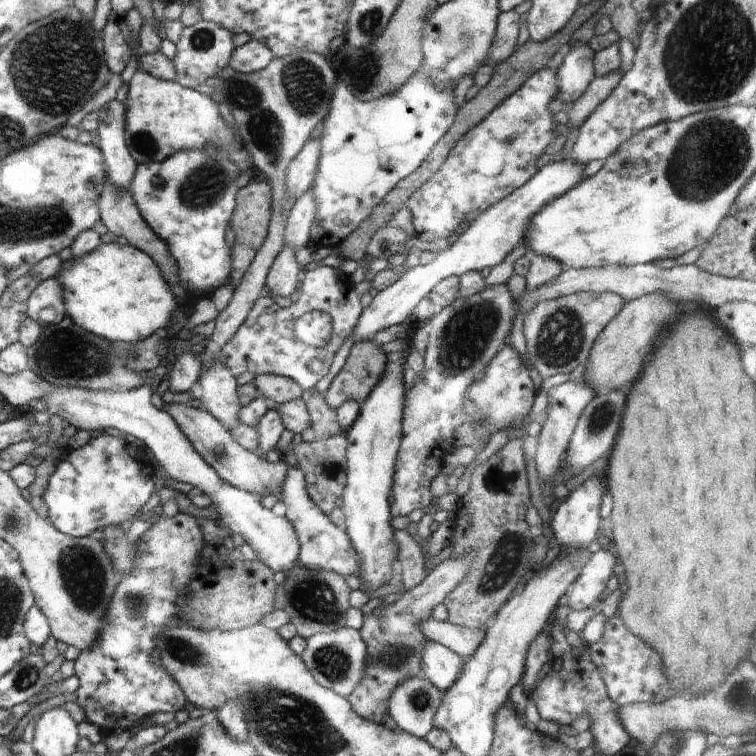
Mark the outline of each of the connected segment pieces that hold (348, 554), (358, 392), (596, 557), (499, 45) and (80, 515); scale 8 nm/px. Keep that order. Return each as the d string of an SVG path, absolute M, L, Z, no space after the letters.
M288 467L288 476L282 486L282 502L284 502L286 520L294 526L296 536L300 540L299 564L306 570L330 570L343 575L355 573L360 578L360 564L356 550L352 548L352 542L345 531L340 530L331 520L329 515L325 515L310 500L304 475L300 468Z
M373 340L354 341L346 364L324 392L328 406L336 410L346 401L362 403L366 400L382 378L389 358Z
M596 550L591 553L580 576L568 592L568 605L574 610L586 610L600 606L600 596L606 589L608 580L613 575L618 558L612 550Z
M516 10L501 11L497 18L497 29L492 41L492 50L490 50L489 65L497 65L499 62L506 60L515 50L520 22L523 14L518 14Z
M105 432L93 434L92 438L83 447L71 449L70 447L59 451L60 458L54 472L48 480L41 497L48 508L48 519L53 525L68 534L68 536L88 536L94 530L110 526L126 526L131 522L132 516L141 510L146 502L155 498L155 475L150 466L142 463L138 457L140 447L133 445L130 440L123 441L121 437L108 435Z

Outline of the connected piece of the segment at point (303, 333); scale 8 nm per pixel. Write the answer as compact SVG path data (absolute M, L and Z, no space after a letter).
M320 310L307 312L294 323L294 336L300 342L316 348L322 348L328 344L331 332L331 318Z

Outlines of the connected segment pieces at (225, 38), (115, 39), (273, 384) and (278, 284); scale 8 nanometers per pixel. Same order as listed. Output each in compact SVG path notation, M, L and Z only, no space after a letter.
M202 19L186 27L182 31L180 40L175 44L176 54L171 60L176 70L175 81L180 86L191 89L196 89L203 83L207 84L219 70L228 67L230 56L236 48L233 36L232 32L228 32L226 28Z
M108 19L106 22L103 28L103 47L111 72L122 72L130 60L130 48L120 32L118 21Z
M257 375L253 383L257 386L260 396L273 404L286 404L305 397L305 392L298 382L282 375Z
M284 248L276 256L268 273L265 288L274 296L290 296L298 288L298 262L292 248Z

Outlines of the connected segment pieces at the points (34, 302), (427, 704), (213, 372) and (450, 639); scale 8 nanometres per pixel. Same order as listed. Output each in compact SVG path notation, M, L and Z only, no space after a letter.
M57 276L44 280L26 300L27 316L42 327L60 322L66 315L63 284Z
M421 674L412 676L398 684L388 698L388 714L397 724L397 728L418 738L424 739L434 726L434 716L442 702L443 694L438 692Z
M203 353L198 355L201 365L206 368L197 381L197 397L216 420L219 420L228 430L240 426L238 414L244 408L238 396L238 384L235 376L216 360L214 364L206 364Z
M430 617L426 622L420 624L422 634L429 641L446 646L458 656L464 656L467 660L476 652L477 644L482 640L484 632L456 626L450 621L438 621Z

